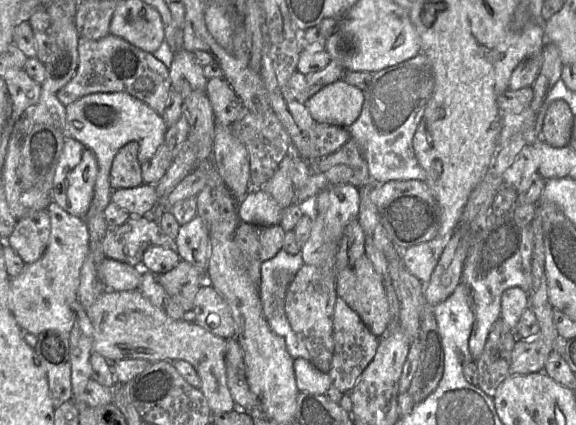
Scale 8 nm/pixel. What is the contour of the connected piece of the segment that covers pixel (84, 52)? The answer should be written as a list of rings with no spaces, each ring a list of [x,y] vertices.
[[[110,33],[99,40],[80,37],[78,53],[79,63],[75,76],[57,93],[64,106],[92,93],[126,92],[149,105],[158,114],[164,112],[172,83],[169,67],[153,53],[143,51]]]

